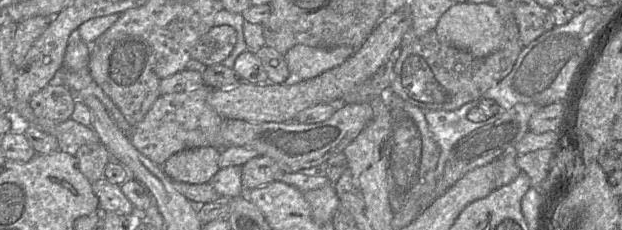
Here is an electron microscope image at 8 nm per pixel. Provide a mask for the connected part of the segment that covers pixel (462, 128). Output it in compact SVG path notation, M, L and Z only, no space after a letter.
M474 100L454 111L424 111L429 130L440 148L440 157L435 170L436 181L438 177L441 178L444 164L446 166L455 143L473 130L482 127L490 119L484 122L472 122L467 118L468 112L477 107L477 104L478 100Z

